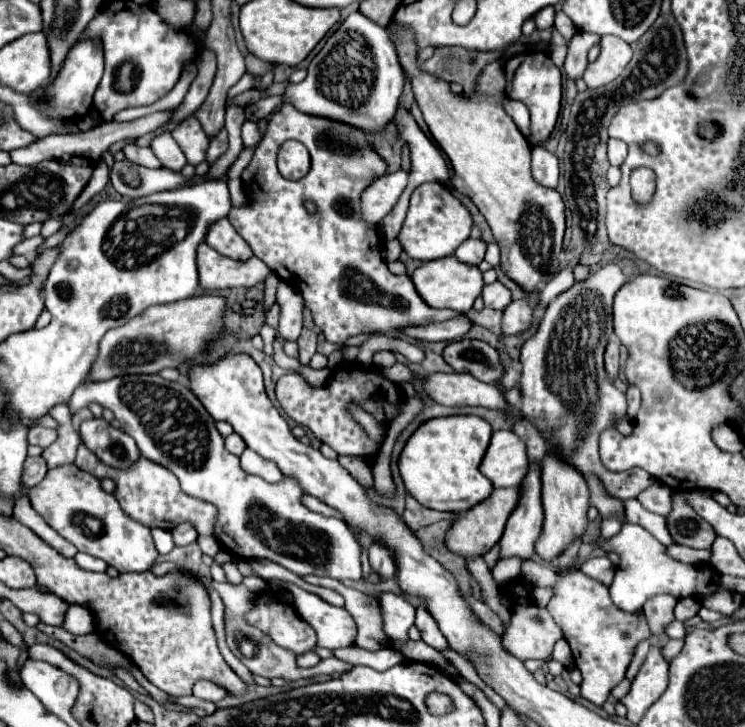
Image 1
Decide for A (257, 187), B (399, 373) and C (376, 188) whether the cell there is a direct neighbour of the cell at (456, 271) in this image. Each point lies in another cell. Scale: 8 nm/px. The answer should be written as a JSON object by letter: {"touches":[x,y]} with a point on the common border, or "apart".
{"A":{"touches":[427,303]},"B":"apart","C":"apart"}

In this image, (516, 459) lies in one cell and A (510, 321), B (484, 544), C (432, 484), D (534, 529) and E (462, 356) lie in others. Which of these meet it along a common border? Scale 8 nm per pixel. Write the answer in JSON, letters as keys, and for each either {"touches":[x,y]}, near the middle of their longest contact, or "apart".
{"A":"apart","B":{"touches":[507,486]},"C":{"touches":[482,460]},"D":{"touches":[526,474]},"E":"apart"}

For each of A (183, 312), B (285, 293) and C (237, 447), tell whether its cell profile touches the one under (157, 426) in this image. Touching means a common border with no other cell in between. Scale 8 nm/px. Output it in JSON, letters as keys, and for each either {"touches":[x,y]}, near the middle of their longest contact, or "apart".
{"A":{"touches":[120,376]},"B":"apart","C":{"touches":[228,450]}}

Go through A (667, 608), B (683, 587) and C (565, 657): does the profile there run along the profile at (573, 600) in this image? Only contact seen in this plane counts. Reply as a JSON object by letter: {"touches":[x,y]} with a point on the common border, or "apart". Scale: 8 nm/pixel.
{"A":{"touches":[647,624]},"B":{"touches":[617,605]},"C":{"touches":[570,649]}}

